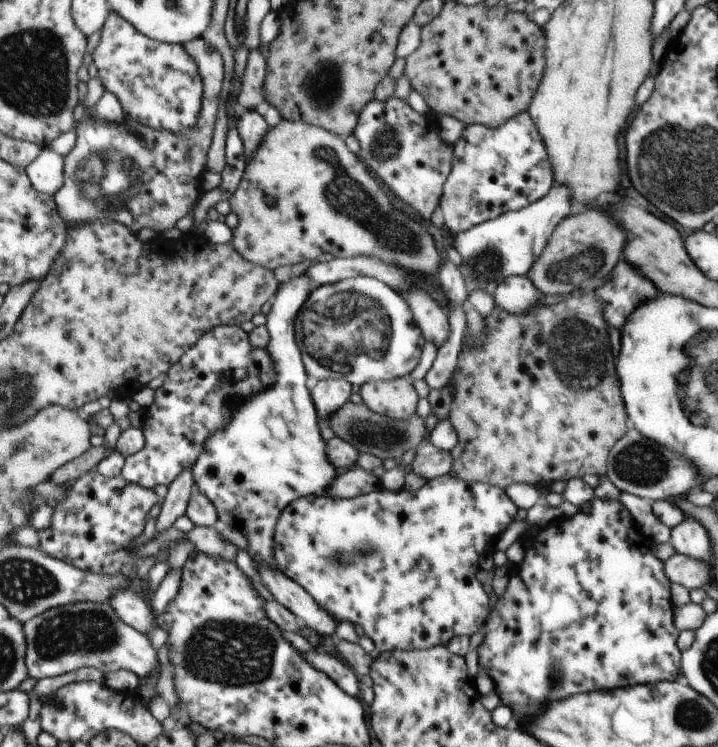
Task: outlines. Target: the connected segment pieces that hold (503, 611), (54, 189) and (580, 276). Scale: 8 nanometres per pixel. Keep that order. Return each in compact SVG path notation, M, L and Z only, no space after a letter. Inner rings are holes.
M594 498L592 503L584 505L584 508L572 518L560 518L555 521L556 524L548 524L538 531L537 536L526 540L526 558L513 570L506 591L498 597L498 602L486 622L486 636L477 647L480 669L483 669L492 680L500 701L514 710L518 718L528 718L534 712L539 713L549 701L558 701L577 693L676 681L681 668L681 655L680 650L676 648L679 631L672 624L672 604L668 598L671 581L666 577L664 564L658 558L654 558L650 548L644 544L649 540L636 528L630 512L619 501Z
M46 146L43 154L27 169L34 187L56 196L66 185L67 158Z
M598 210L576 213L562 220L548 246L526 274L529 282L542 294L566 297L574 290L594 291L611 275L624 258L628 237Z

